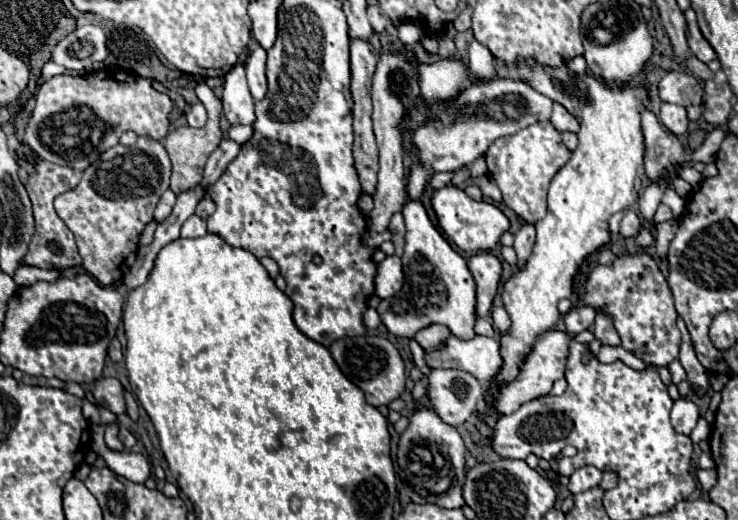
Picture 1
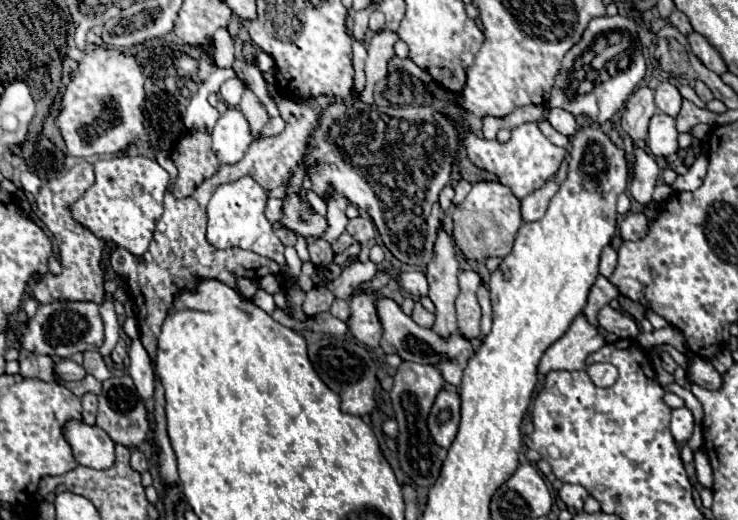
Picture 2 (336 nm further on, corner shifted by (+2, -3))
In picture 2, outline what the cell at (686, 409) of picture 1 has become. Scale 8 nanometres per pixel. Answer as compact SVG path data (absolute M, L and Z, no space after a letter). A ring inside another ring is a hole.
M689 408L673 410L671 418L671 434L677 442L687 442L693 434L693 414Z

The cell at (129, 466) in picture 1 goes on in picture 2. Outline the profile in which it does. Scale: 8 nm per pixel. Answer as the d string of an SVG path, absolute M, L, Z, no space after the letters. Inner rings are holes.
M69 420L63 426L63 436L73 450L79 466L109 468L115 460L115 444L97 426L89 426L83 420Z

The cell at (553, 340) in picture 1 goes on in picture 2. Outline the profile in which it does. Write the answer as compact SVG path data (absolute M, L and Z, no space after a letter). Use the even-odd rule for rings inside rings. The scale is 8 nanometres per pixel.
M579 314L569 330L545 350L539 372L547 374L551 370L583 370L585 358L605 344L607 340L603 334L599 334L599 328L589 324L585 314Z

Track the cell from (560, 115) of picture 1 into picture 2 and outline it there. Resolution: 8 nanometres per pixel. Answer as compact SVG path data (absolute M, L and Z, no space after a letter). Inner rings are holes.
M549 108L547 122L549 122L557 132L561 132L561 134L565 134L565 136L573 136L575 130L577 130L575 118L573 118L569 112L561 110L561 108Z

